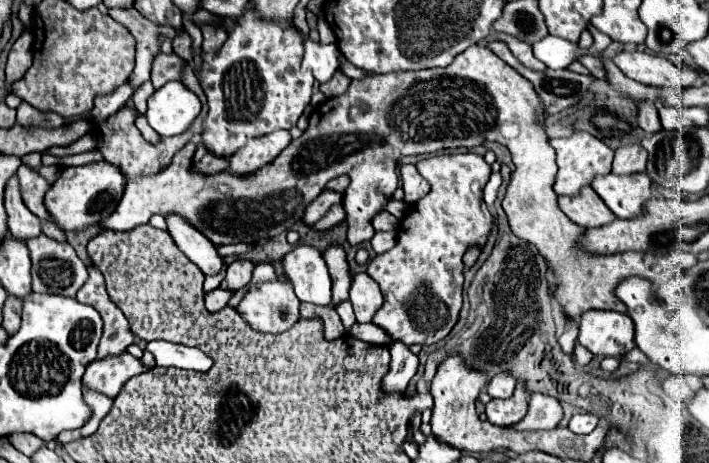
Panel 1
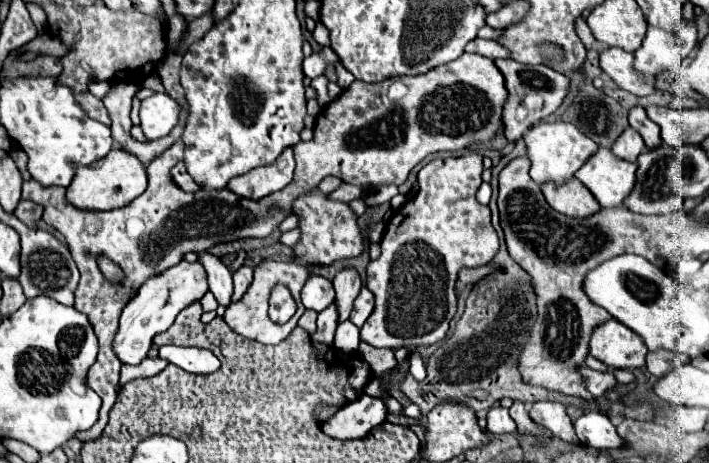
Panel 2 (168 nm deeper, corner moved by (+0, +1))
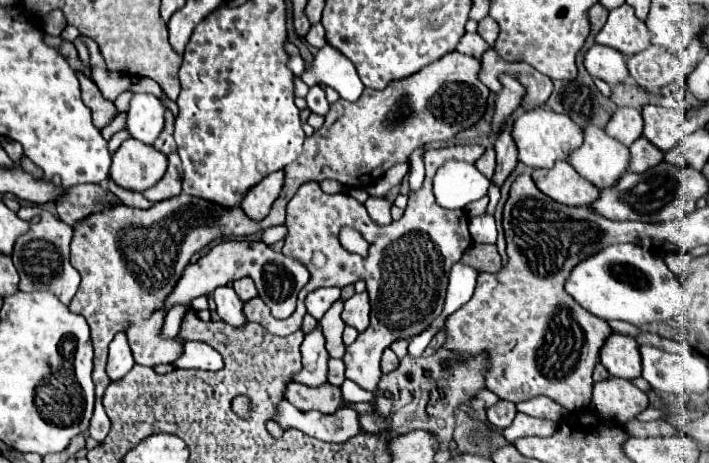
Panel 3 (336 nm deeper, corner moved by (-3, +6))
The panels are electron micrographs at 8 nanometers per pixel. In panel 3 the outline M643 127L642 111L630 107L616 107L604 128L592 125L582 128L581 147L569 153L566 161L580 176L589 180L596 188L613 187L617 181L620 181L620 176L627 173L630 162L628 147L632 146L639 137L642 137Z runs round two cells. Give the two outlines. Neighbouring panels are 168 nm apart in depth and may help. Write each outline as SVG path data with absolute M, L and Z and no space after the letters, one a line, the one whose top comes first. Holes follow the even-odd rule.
M616 107L604 129L609 137L630 147L642 137L643 127L642 111L630 107Z
M587 125L582 132L581 147L569 153L567 163L596 188L613 187L620 181L620 176L627 173L630 162L628 147L609 137L604 128Z

